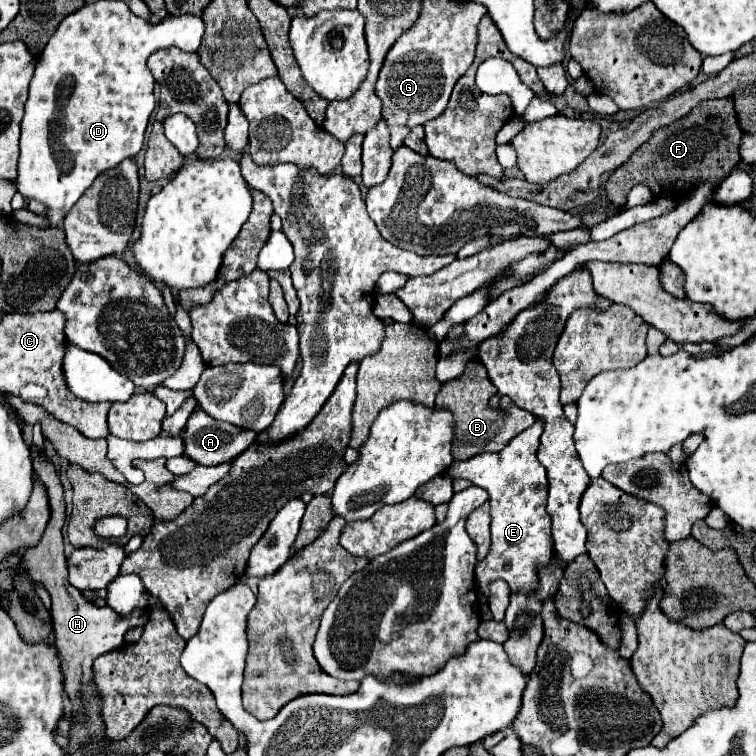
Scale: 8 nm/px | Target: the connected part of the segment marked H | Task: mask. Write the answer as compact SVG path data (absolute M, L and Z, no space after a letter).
M32 449L34 457L34 471L40 475L42 483L48 489L48 499L52 507L52 519L40 539L40 543L24 553L22 565L24 573L32 581L40 581L50 597L52 597L52 621L54 621L54 645L58 649L60 665L64 671L64 689L70 697L70 715L76 711L76 691L80 691L80 683L84 679L92 679L92 661L100 657L102 653L108 653L112 649L120 649L124 641L124 633L132 627L144 625L148 621L148 615L132 615L132 619L116 619L112 615L110 607L96 607L94 603L88 603L82 593L70 585L68 581L68 571L66 571L66 557L64 557L64 545L62 545L62 525L64 525L64 495L62 495L62 485L58 479L58 473L54 471L54 465L36 449Z

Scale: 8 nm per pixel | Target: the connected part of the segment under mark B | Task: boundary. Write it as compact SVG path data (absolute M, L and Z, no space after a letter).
M474 359L472 363L468 363L468 367L464 369L460 377L444 383L440 395L436 395L436 407L440 409L446 407L454 415L456 431L454 431L454 441L452 441L452 455L456 461L470 459L484 451L502 451L510 439L514 439L518 433L522 433L526 427L530 427L536 421L534 415L514 405L512 399L508 397L500 397L500 405L502 409L506 409L506 417L490 409L488 399L496 393L498 389L490 381L484 365L478 359Z

